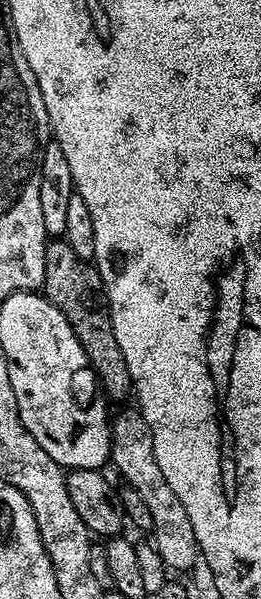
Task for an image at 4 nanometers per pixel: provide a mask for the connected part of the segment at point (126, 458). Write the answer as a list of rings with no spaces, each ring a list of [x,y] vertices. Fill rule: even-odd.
[[[140,411],[121,412],[112,417],[109,425],[109,433],[111,434],[111,446],[109,454],[111,457],[112,467],[117,467],[117,472],[133,487],[135,495],[141,499],[143,507],[149,511],[149,520],[153,523],[153,537],[151,543],[157,549],[159,558],[163,558],[166,569],[177,572],[188,573],[193,569],[195,562],[199,557],[197,550],[197,539],[195,538],[195,530],[191,526],[191,518],[187,518],[187,510],[183,506],[183,502],[179,502],[179,498],[175,494],[175,490],[171,490],[171,486],[167,483],[167,478],[163,478],[163,470],[159,470],[159,462],[155,462],[155,442],[151,434],[151,426],[147,426],[147,422],[141,417]]]

